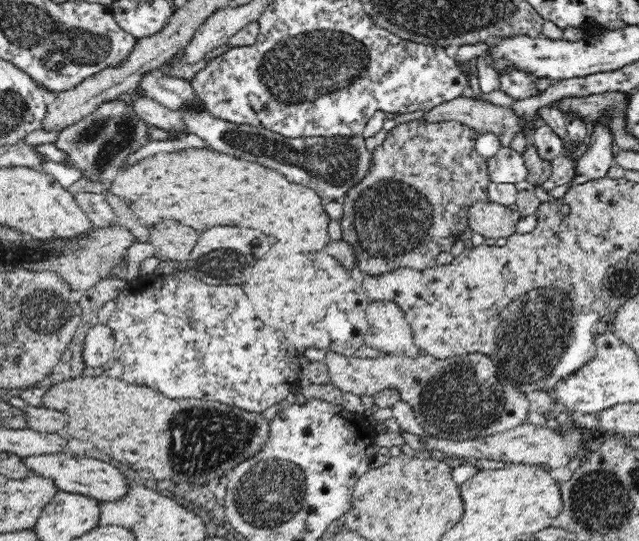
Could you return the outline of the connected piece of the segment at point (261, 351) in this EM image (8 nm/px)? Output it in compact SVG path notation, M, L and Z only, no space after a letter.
M187 269L177 271L175 274L166 276L145 275L139 276L129 282L126 287L118 293L116 298L117 308L111 314L107 325L114 335L114 355L109 363L103 366L104 375L122 379L123 381L136 385L147 386L171 397L171 399L200 399L221 402L232 406L243 408L247 411L265 411L267 407L279 403L285 399L292 390L298 387L298 368L301 366L303 357L301 350L291 345L279 331L263 325L259 317L255 315L251 300L243 291L241 285L209 285L196 277L193 277Z

